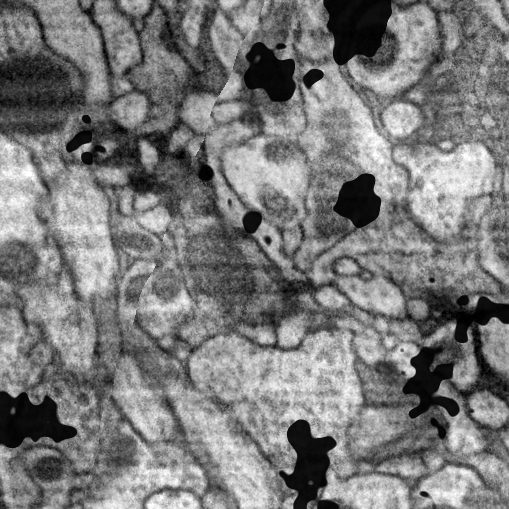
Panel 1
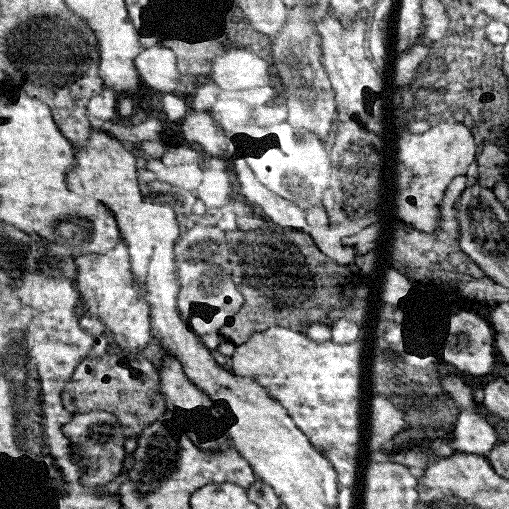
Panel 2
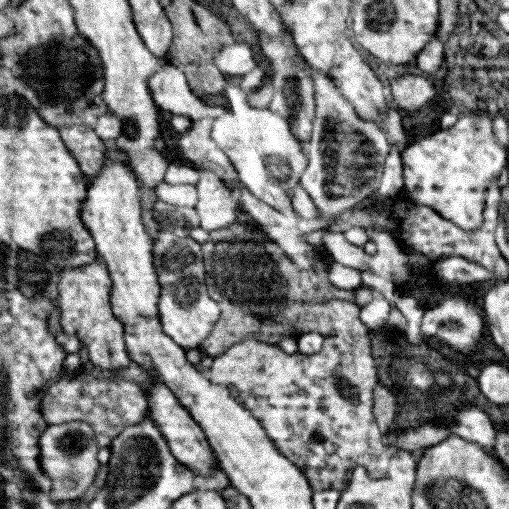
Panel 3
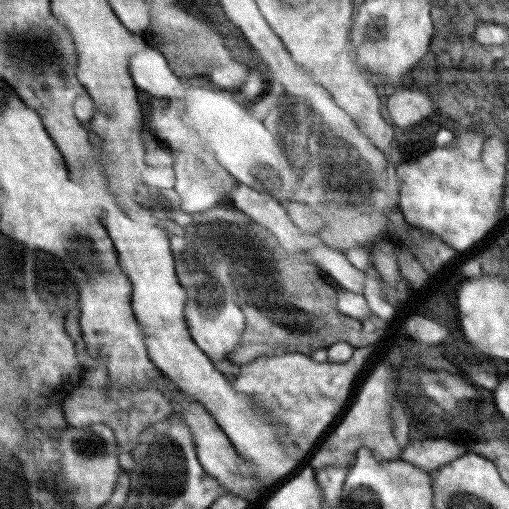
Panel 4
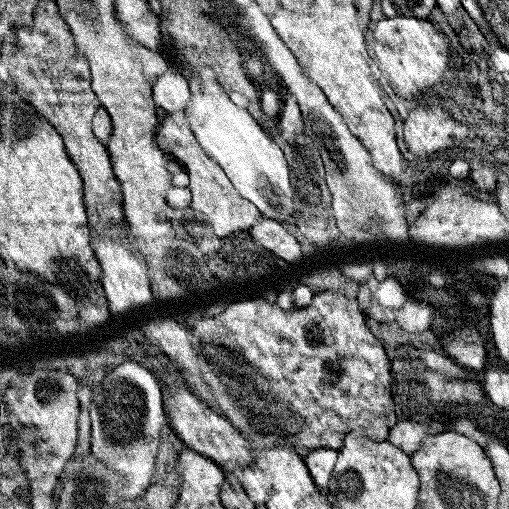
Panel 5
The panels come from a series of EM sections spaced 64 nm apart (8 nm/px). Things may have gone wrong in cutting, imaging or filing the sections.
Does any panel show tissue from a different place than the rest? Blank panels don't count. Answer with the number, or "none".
none

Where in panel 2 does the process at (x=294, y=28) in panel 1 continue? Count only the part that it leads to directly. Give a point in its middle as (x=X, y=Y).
(x=313, y=101)

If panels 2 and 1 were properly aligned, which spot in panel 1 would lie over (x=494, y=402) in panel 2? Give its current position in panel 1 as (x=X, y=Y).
(x=480, y=412)

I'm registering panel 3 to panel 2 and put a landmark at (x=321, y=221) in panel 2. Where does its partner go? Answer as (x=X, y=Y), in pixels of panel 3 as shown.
(x=304, y=207)

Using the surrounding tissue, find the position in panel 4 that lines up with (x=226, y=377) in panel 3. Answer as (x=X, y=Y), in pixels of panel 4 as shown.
(x=253, y=384)

